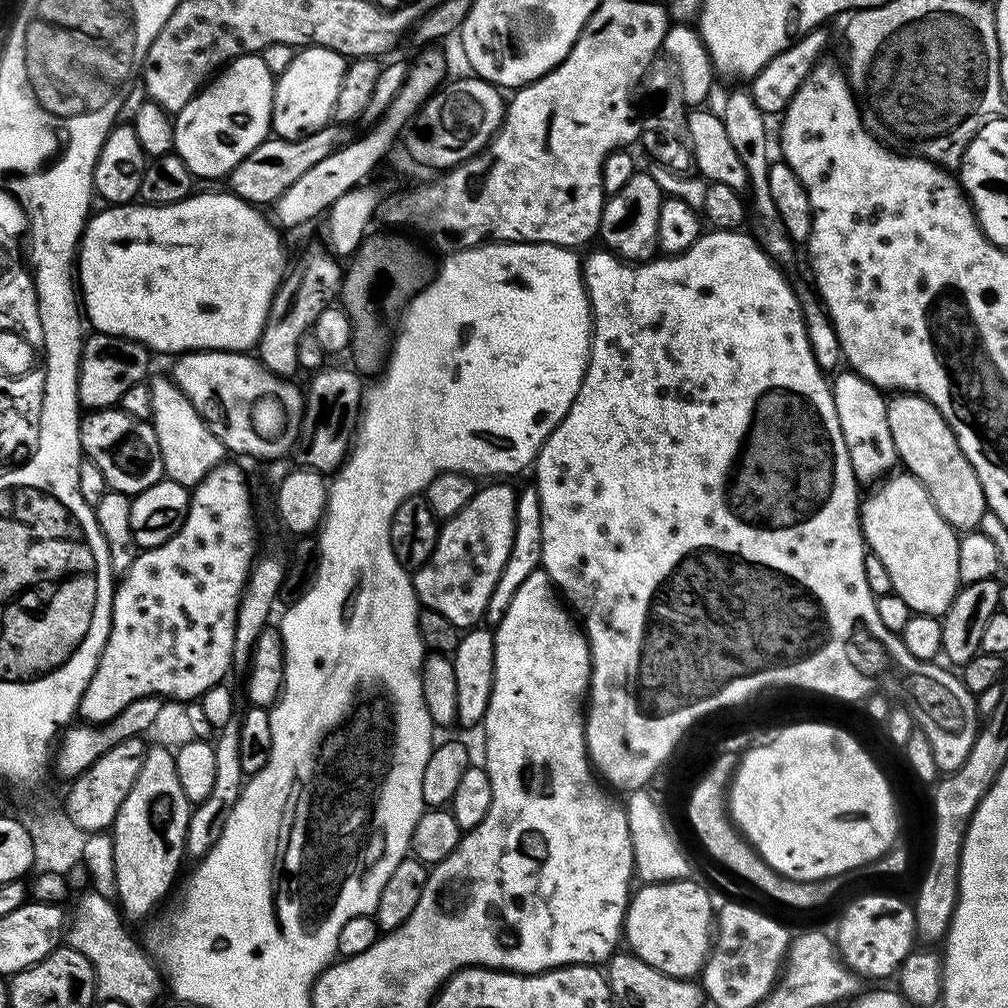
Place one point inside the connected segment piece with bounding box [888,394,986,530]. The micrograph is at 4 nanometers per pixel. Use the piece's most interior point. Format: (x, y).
(922, 438)

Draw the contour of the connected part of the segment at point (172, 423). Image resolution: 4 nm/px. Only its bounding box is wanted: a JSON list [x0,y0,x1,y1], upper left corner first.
[150,375,226,488]

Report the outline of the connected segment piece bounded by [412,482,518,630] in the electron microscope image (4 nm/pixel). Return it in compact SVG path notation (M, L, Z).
M504 482L481 487L458 514L447 517L439 525L432 559L415 569L412 576L419 603L430 610L438 610L438 614L450 618L461 630L471 630L483 621L491 592L512 549L518 492L500 483Z

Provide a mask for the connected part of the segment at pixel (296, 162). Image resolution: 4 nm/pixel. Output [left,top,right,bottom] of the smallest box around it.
[226,126,345,206]

